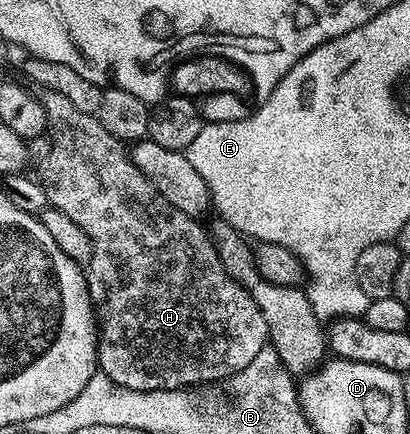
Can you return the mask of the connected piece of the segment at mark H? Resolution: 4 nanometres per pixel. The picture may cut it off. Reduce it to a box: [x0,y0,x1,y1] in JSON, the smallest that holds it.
[37,89,268,390]

